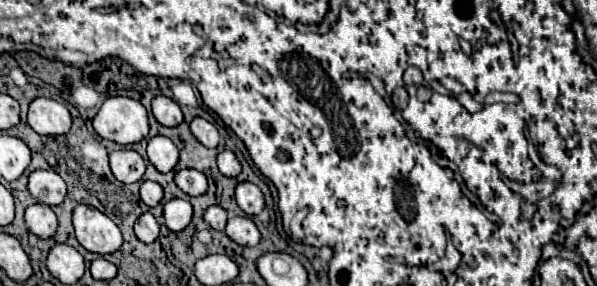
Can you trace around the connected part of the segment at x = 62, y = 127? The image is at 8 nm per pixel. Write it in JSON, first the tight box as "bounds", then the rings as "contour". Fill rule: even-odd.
{"bounds":[27,98,71,134],"contour":[[[35,98],[27,110],[27,122],[37,134],[67,134],[71,128],[71,114],[63,104],[55,100]]]}

